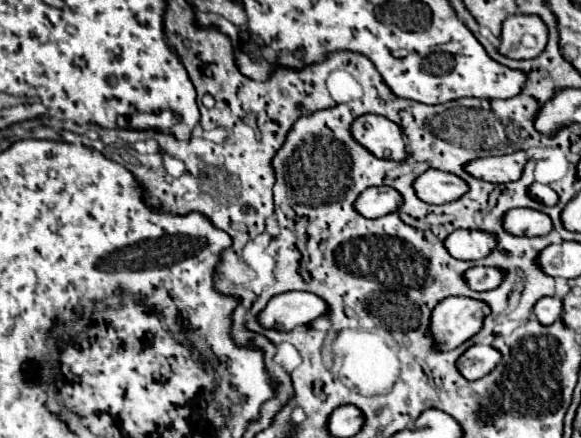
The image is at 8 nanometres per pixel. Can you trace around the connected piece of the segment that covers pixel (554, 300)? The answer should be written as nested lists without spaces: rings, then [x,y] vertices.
[[[543,297],[535,305],[535,317],[543,325],[551,325],[557,321],[557,317],[563,313],[563,301],[559,297]]]

